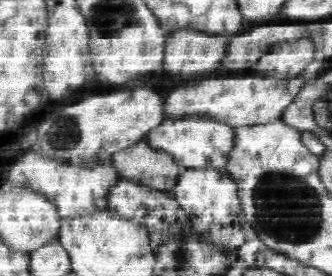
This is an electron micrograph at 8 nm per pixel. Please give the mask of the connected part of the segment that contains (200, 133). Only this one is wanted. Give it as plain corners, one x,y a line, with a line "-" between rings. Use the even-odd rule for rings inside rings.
186,115
178,118
166,117
144,137
152,148
169,152
186,168
225,169
228,152
234,142
233,127
210,115

